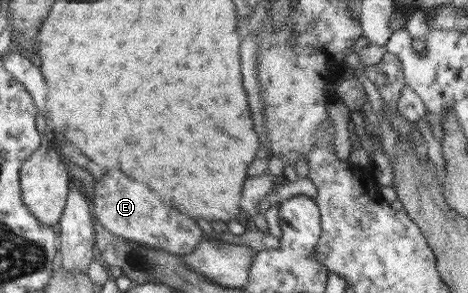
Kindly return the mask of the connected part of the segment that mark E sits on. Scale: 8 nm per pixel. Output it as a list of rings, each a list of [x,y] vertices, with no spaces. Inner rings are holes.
[[[107,170],[105,176],[95,182],[92,200],[98,221],[109,232],[131,242],[181,256],[193,252],[199,241],[203,240],[204,232],[193,218],[165,206],[159,194],[153,194],[153,190],[145,184],[127,178],[119,170]]]

